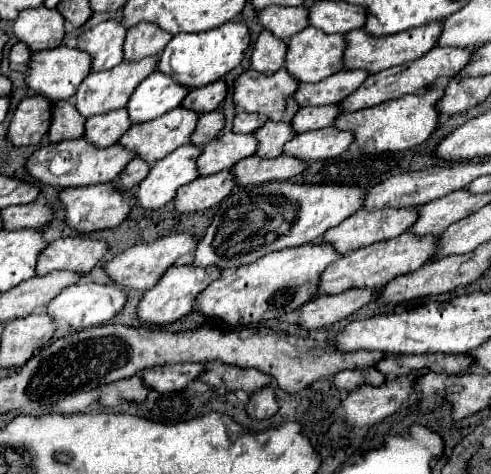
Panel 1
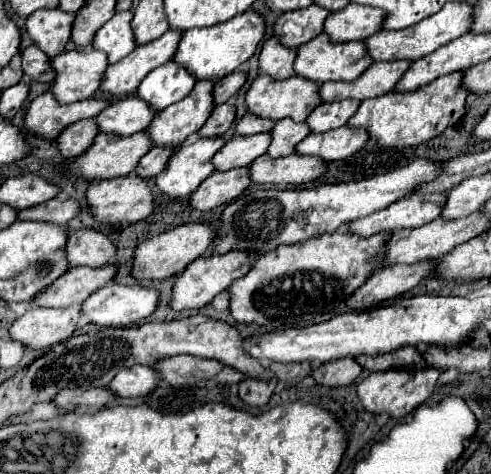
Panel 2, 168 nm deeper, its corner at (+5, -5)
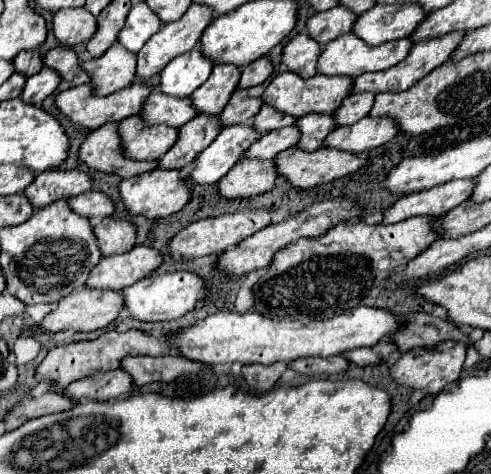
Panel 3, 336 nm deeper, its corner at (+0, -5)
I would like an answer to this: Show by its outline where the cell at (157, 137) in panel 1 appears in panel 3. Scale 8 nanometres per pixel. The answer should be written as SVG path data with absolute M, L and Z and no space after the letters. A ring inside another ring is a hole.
M214 66L210 78L192 92L192 108L198 114L212 114L218 116L224 106L228 104L232 92L236 90L236 84L240 80L240 68L236 66Z

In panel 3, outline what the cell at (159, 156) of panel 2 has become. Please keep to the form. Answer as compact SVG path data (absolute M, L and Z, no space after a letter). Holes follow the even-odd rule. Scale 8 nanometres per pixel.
M200 114L198 118L192 118L190 122L180 126L176 144L158 160L158 168L172 170L190 164L216 138L218 130L218 116Z

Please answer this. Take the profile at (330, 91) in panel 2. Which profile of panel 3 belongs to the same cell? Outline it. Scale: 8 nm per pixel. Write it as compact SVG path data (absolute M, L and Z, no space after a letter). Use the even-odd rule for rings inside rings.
M464 32L462 34L446 34L446 36L440 36L440 38L434 38L434 40L424 40L424 42L416 42L412 46L412 50L408 52L408 58L404 58L402 62L398 62L396 66L388 68L388 70L382 70L382 72L372 72L372 74L362 74L358 76L356 80L352 80L352 94L354 92L374 92L374 94L380 94L380 92L402 92L402 90L408 90L416 80L424 78L426 74L430 74L436 66L444 64L450 54L454 52L454 48L458 46L458 42L462 40Z

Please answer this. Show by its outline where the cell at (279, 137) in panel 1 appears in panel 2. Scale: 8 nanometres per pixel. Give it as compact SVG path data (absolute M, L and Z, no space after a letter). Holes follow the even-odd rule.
M291 118L287 120L279 120L277 126L271 130L271 136L273 136L273 142L267 150L267 154L271 158L279 158L279 156L289 156L295 152L295 146L307 138L311 134L309 126L307 124L297 124L293 122Z

